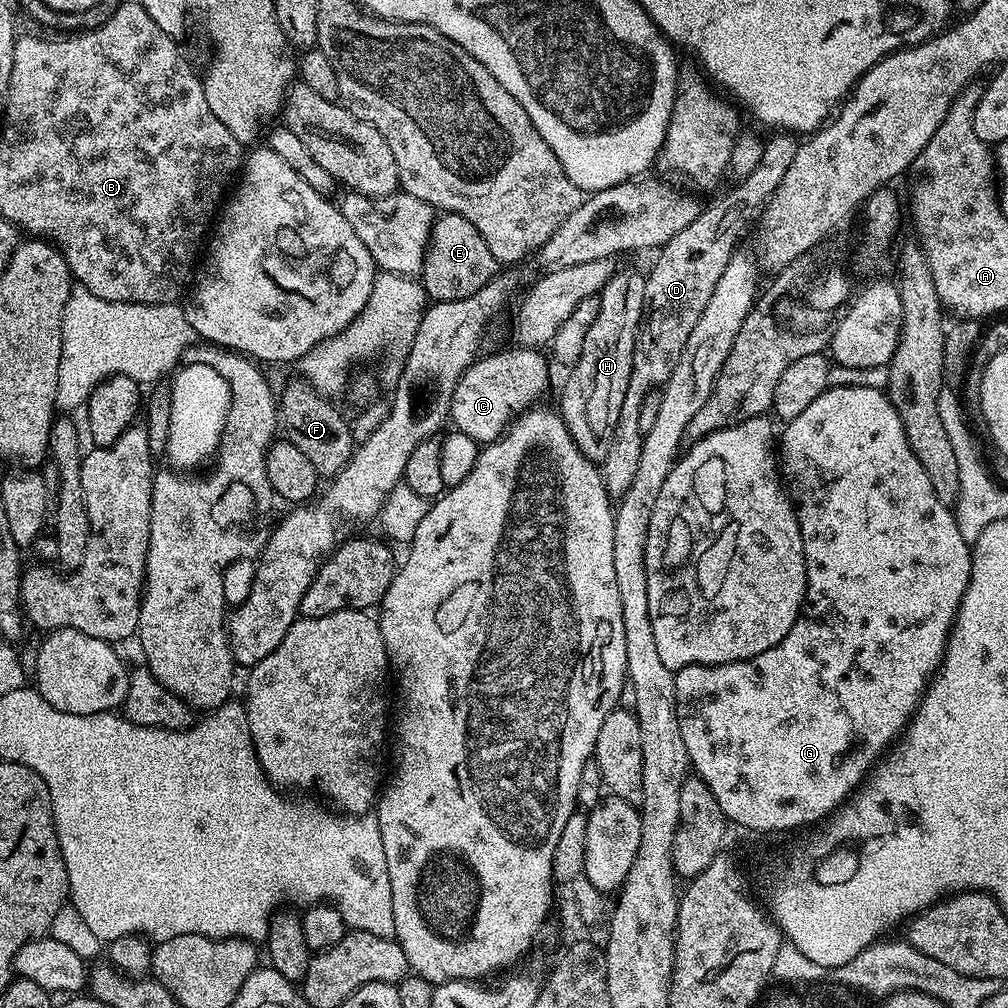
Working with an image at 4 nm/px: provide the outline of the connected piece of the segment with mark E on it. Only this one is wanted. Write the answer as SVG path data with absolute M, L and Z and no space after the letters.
M445 212L433 219L432 236L428 240L422 273L422 283L429 301L470 298L470 294L478 294L478 290L482 290L482 286L486 286L497 271L494 254L490 254L486 242L482 242L482 234L478 234L478 230L474 230L466 218Z

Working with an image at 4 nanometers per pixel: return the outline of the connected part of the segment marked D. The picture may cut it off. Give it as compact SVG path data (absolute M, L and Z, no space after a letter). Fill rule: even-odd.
M792 134L771 136L774 137L763 141L761 161L750 176L741 179L737 188L718 197L709 208L707 205L701 210L686 230L678 230L678 234L674 234L674 238L655 253L656 265L644 276L644 305L634 342L630 382L626 386L626 398L622 398L622 410L618 413L618 426L614 426L610 450L599 465L609 497L624 496L637 474L644 441L644 433L638 426L643 400L668 383L678 358L682 358L682 350L686 350L686 338L690 338L698 318L702 318L702 310L706 310L706 302L710 302L710 294L714 294L714 286L718 286L718 278L722 278L722 270L726 270L730 258L738 251L739 244L736 243L740 235L755 218L756 212L758 216L772 199L782 178L786 178L786 170L790 170L790 162L794 162L797 137Z

